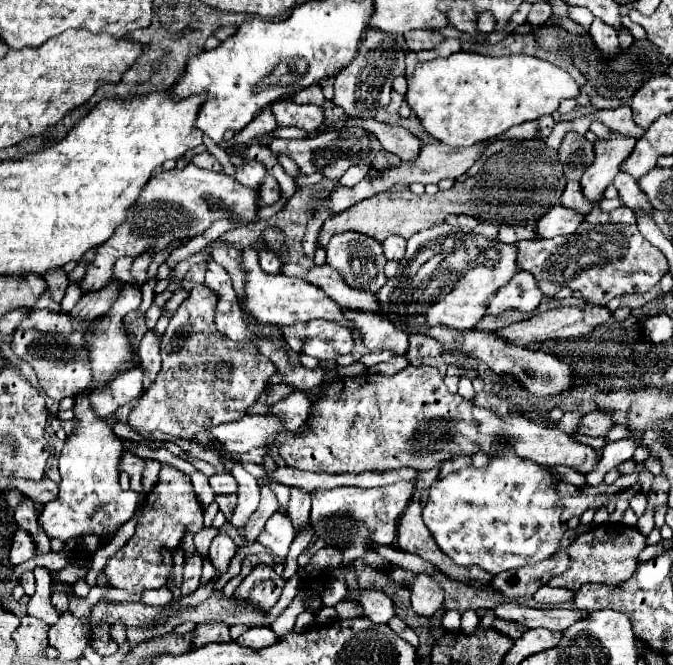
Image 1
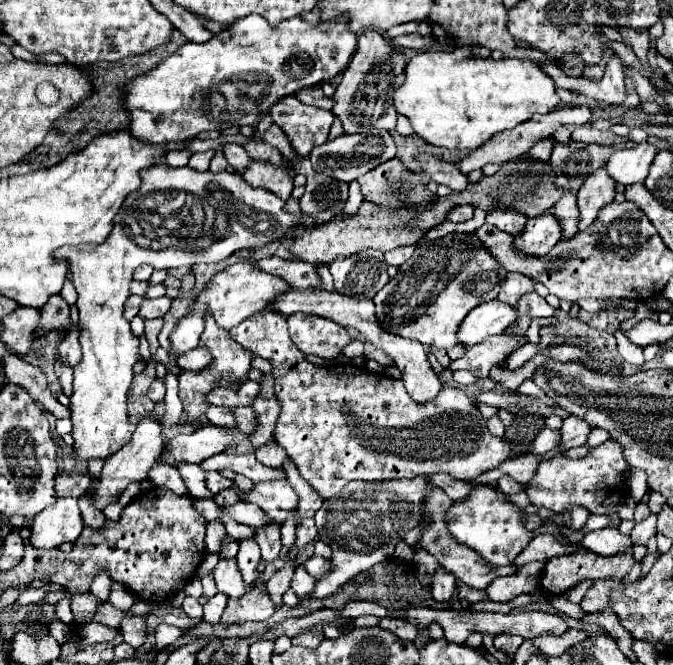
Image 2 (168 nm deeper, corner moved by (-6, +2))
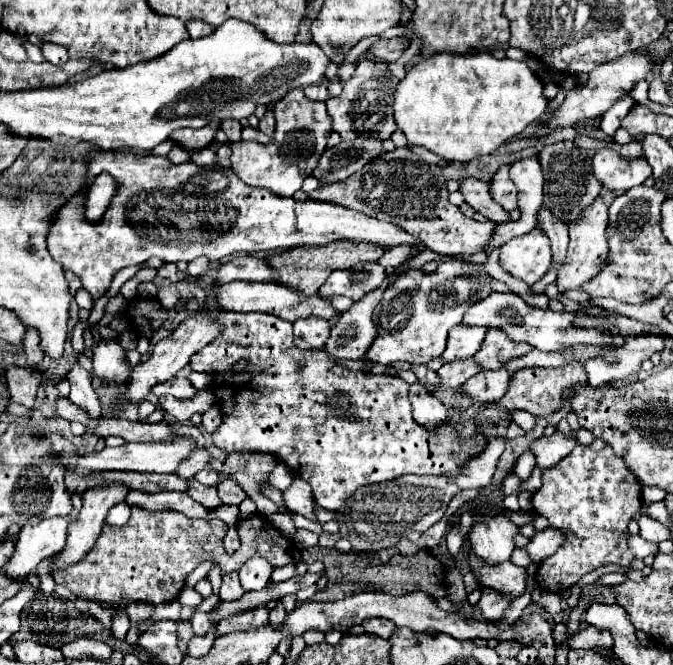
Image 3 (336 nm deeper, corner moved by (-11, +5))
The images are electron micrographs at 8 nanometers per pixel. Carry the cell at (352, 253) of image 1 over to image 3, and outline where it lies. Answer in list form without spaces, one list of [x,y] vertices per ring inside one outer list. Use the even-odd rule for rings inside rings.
[[[363,262],[359,268],[335,270],[327,282],[321,286],[319,294],[323,298],[331,298],[333,294],[347,296],[351,300],[363,298],[363,294],[379,288],[387,278],[385,268],[379,262]]]

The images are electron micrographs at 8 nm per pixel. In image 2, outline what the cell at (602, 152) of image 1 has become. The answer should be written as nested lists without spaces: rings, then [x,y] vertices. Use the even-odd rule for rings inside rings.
[[[598,169],[592,173],[578,191],[578,209],[580,209],[580,223],[578,231],[586,231],[588,225],[594,223],[598,211],[614,201],[614,179],[606,173],[606,169]]]

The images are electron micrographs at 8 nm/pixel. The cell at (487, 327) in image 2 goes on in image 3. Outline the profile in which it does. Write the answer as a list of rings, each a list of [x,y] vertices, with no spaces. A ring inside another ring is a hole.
[[[459,324],[459,326],[451,328],[447,348],[445,348],[441,358],[445,362],[453,362],[453,360],[459,360],[459,358],[473,356],[481,348],[487,332],[489,332],[487,326],[467,326],[467,324],[461,326]]]

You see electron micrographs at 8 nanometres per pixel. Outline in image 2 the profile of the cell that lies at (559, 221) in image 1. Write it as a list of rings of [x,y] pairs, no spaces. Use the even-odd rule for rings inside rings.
[[[546,213],[540,217],[532,217],[526,223],[526,231],[514,237],[514,247],[524,257],[546,255],[560,239],[560,223],[554,215]]]

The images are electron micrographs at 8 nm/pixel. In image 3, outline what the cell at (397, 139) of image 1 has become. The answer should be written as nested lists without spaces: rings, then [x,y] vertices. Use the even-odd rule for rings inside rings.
[[[465,178],[459,182],[461,188],[459,192],[465,196],[465,202],[469,206],[473,206],[479,214],[483,214],[485,218],[501,224],[509,220],[509,214],[491,198],[489,194],[489,186],[477,178]]]

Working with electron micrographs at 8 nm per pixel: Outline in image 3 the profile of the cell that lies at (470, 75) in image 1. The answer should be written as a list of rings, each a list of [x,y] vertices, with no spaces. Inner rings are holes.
[[[437,52],[415,64],[407,76],[399,82],[395,92],[395,122],[407,136],[409,144],[425,146],[443,160],[469,162],[481,154],[495,152],[503,142],[519,136],[529,124],[539,120],[547,110],[547,98],[543,96],[545,84],[533,74],[525,62],[497,60],[489,52],[475,54],[443,54]]]

